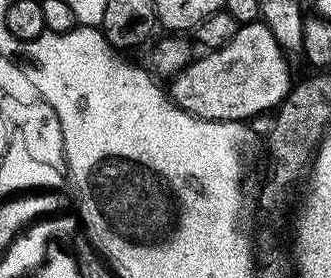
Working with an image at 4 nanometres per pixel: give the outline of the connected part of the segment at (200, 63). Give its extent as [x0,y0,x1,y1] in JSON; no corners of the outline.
[168,19,292,122]

